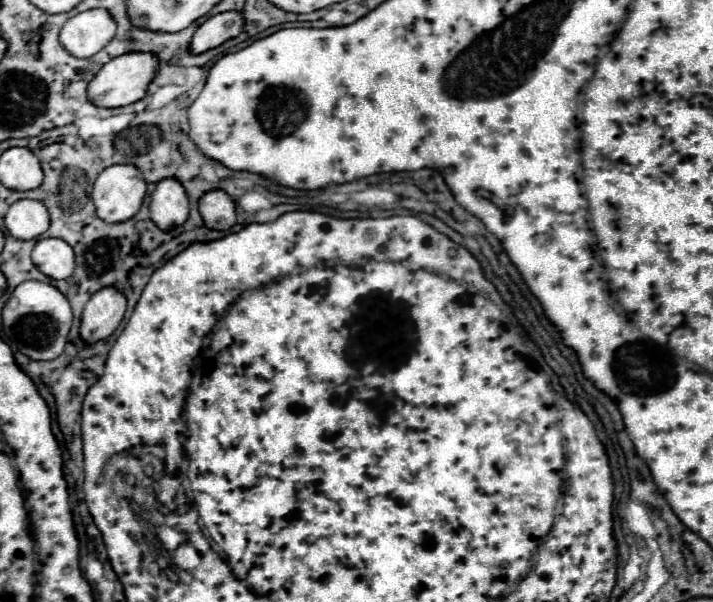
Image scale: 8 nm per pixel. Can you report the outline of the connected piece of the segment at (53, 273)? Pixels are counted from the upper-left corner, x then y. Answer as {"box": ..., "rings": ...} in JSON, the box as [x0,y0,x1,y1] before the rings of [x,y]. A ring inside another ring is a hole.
{"box":[33,238,75,280],"rings":[[[43,238],[33,248],[33,264],[49,278],[63,280],[69,278],[75,270],[75,252],[73,248],[59,238]]]}

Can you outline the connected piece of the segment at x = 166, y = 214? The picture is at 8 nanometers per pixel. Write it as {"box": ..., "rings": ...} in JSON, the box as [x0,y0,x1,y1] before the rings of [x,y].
{"box":[149,178,189,230],"rings":[[[165,178],[163,182],[159,182],[155,192],[151,194],[149,212],[151,220],[161,230],[181,226],[189,216],[189,198],[183,184],[175,178]]]}

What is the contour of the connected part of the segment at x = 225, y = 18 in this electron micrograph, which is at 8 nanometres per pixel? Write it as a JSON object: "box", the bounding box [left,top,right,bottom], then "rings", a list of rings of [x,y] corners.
{"box":[191,12,243,54],"rings":[[[223,12],[223,14],[211,16],[193,34],[191,52],[201,54],[205,50],[217,48],[223,42],[239,36],[241,30],[243,30],[243,14],[241,12]]]}

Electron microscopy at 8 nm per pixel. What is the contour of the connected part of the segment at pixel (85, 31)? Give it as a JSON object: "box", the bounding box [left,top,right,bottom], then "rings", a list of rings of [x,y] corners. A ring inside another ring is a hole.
{"box":[59,10,115,58],"rings":[[[87,10],[69,18],[59,34],[61,44],[77,58],[97,54],[111,38],[115,38],[115,18],[107,10]]]}

